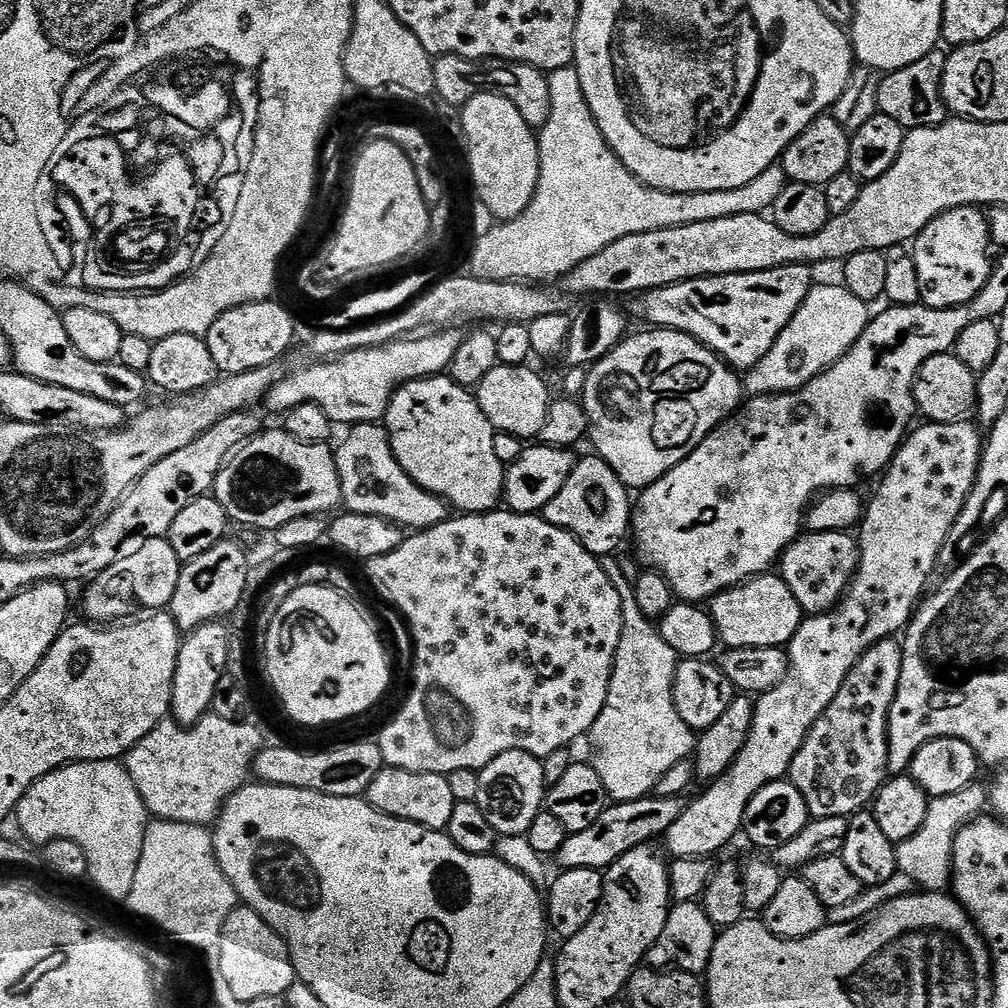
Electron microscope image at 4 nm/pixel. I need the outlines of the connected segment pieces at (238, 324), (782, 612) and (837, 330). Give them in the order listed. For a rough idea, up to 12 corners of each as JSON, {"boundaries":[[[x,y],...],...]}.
{"boundaries":[[[256,304],[226,310],[206,337],[217,373],[281,359],[289,317]],[[776,574],[718,593],[725,649],[786,646],[800,603]],[[817,283],[770,354],[749,397],[804,388],[870,319],[843,283]]]}

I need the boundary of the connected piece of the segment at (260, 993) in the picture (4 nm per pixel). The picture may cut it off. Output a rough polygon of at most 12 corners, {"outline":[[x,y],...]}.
{"outline":[[250,907],[226,918],[218,949],[238,1002],[297,983],[283,938]]}

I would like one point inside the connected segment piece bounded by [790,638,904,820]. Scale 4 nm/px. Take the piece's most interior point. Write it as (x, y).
(843, 761)

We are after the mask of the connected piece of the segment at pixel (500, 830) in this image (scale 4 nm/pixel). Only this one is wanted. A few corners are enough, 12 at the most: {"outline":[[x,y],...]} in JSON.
{"outline":[[522,750],[479,769],[477,806],[522,836],[546,804],[539,759]]}

